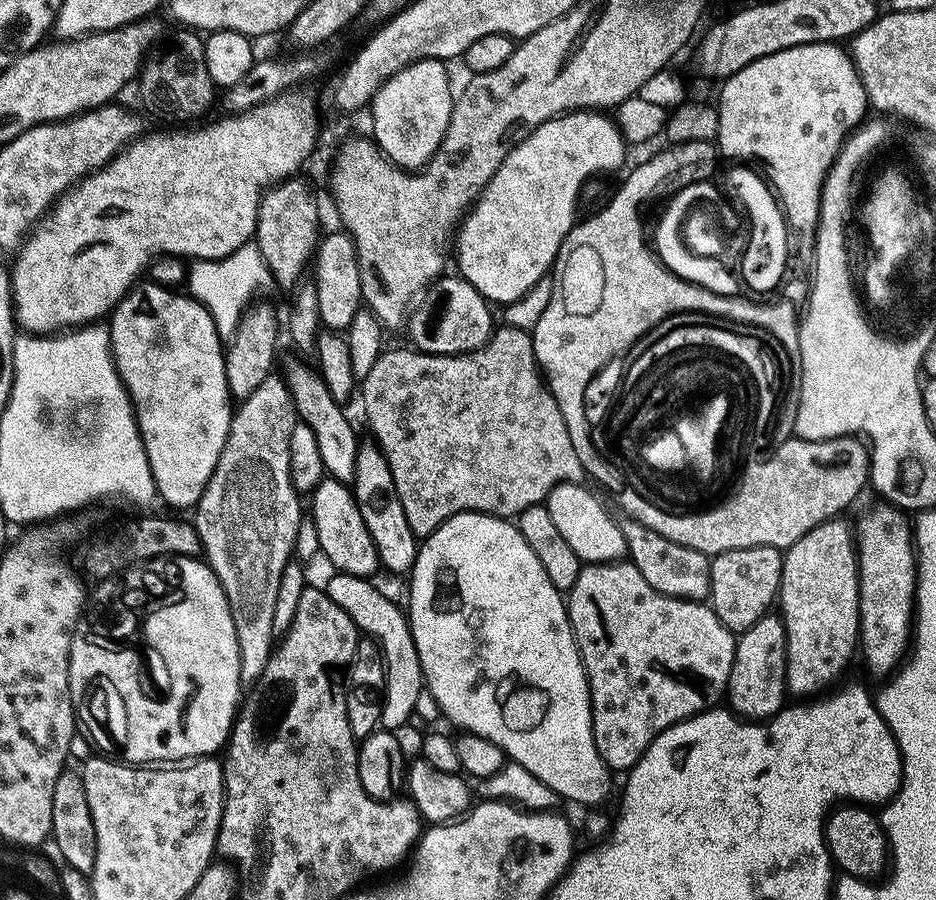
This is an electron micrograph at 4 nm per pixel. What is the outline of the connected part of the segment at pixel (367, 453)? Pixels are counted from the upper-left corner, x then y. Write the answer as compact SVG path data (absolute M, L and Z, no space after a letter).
M366 442L361 445L358 454L358 464L355 466L355 482L352 485L353 496L362 511L363 521L370 531L371 540L379 550L381 567L394 574L409 575L416 564L419 552L419 541L410 530L410 522L406 519L397 486L386 462L384 452L379 445Z

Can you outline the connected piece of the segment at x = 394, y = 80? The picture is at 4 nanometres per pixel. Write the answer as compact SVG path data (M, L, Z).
M419 60L417 64L409 64L400 69L396 76L389 78L380 87L380 92L372 99L370 113L372 112L372 128L374 139L383 150L384 155L400 168L405 170L422 170L438 154L442 142L446 138L446 130L450 126L452 109L454 107L454 92L452 84L448 81L449 65L443 60Z

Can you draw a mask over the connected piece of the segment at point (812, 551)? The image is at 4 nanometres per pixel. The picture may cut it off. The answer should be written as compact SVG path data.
M844 518L828 520L822 526L810 530L806 538L802 538L784 552L778 612L784 621L788 639L789 693L793 697L800 696L796 698L816 698L827 693L833 686L839 685L844 671L851 666L855 656L857 659L858 649L861 647L860 558L851 523L848 525Z

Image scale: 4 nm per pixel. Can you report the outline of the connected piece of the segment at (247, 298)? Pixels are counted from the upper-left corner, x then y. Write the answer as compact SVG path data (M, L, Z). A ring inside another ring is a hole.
M255 243L247 244L245 248L238 250L233 256L227 256L224 260L205 260L193 263L186 281L187 287L192 287L190 289L192 299L197 300L202 306L206 306L206 310L218 326L221 337L224 338L232 338L236 335L244 312L259 297L256 295L267 284L272 283L272 271L266 266Z

